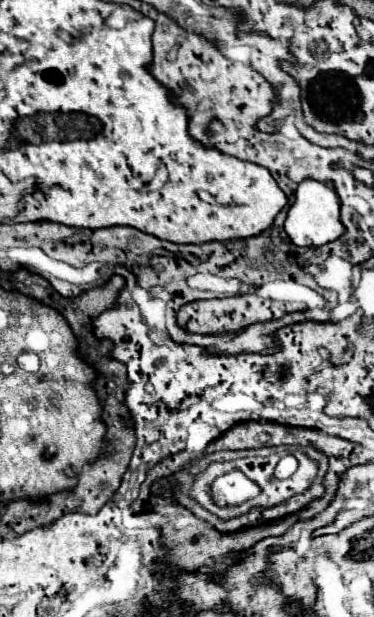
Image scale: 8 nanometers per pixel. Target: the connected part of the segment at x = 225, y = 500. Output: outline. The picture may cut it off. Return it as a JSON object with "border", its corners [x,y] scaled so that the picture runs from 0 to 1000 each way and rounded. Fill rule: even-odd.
{"border":[[[623,760],[591,773],[580,773],[564,789],[559,802],[575,818],[586,822],[618,822],[618,818],[644,818],[698,799],[698,789],[655,773],[639,760]]]}

